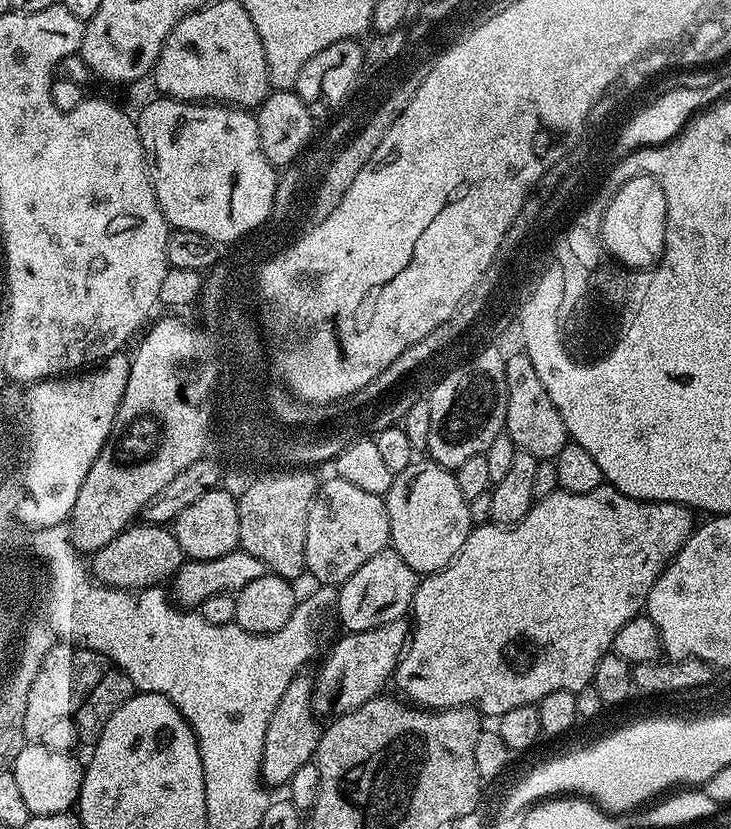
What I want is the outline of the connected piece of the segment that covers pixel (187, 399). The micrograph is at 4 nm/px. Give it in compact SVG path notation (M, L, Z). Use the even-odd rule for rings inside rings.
M164 315L168 316L153 323L143 333L144 341L136 353L131 353L130 378L114 426L94 466L90 466L78 498L74 498L70 535L72 545L81 554L97 552L106 542L114 542L143 513L162 486L178 478L194 462L205 459L208 435L212 432L212 387L216 384L210 336L179 320L179 315Z

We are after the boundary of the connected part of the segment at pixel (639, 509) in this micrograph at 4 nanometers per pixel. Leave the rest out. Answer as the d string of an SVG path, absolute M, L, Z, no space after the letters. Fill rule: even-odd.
M601 486L590 490L590 494L570 494L557 490L549 496L539 497L526 518L511 526L495 522L475 525L468 533L460 553L441 572L429 572L417 583L410 609L410 639L394 673L394 685L401 692L397 693L417 708L439 710L471 706L485 717L499 718L506 714L506 710L514 710L514 706L539 704L542 698L546 698L546 694L554 694L554 690L581 692L591 685L596 673L596 663L612 651L612 643L618 630L622 630L622 626L626 626L630 618L645 611L652 583L662 575L668 563L678 555L680 547L694 531L692 516L694 517L693 509L682 504L635 500L616 488Z

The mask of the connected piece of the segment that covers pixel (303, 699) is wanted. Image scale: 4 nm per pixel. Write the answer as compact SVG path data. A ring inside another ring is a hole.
M308 674L296 676L290 686L286 686L286 694L282 694L278 706L274 706L274 714L270 714L270 722L266 726L266 742L262 750L261 781L268 786L287 785L296 770L313 763L321 731L322 724L314 707L313 677Z

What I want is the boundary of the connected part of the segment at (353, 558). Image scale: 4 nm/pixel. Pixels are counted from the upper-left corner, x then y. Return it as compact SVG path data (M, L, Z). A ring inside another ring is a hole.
M331 478L319 485L316 497L308 511L306 522L306 562L304 563L307 575L313 576L320 586L339 586L363 566L369 558L374 558L390 544L390 522L388 521L388 506L384 496L375 496L358 486L339 478Z

